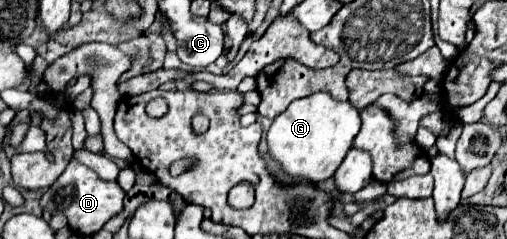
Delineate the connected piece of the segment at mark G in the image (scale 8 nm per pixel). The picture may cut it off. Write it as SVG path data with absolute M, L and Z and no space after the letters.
M325 92L313 94L309 98L291 102L289 108L273 120L267 132L269 156L271 160L279 162L283 172L287 172L295 182L319 184L335 174L359 128L359 112L349 102L337 102Z

